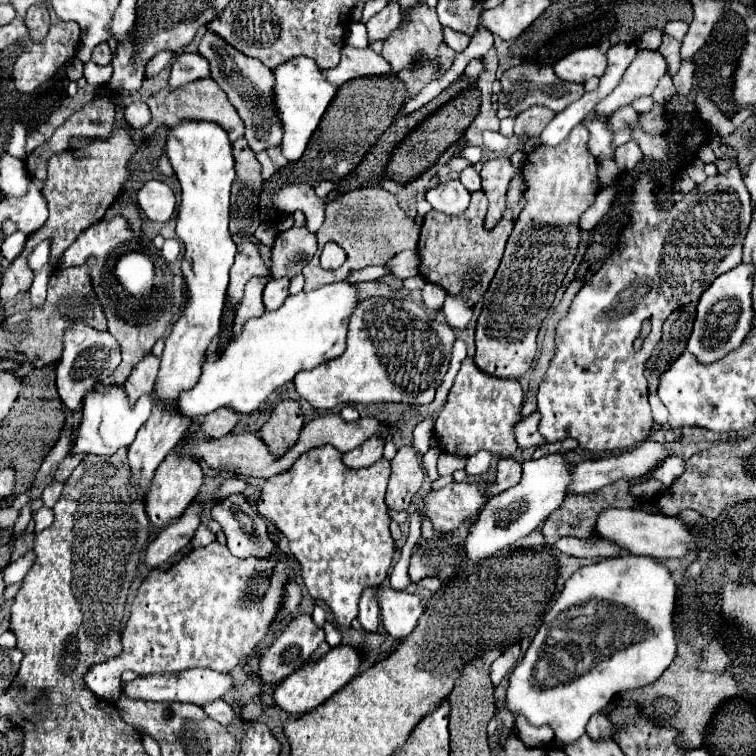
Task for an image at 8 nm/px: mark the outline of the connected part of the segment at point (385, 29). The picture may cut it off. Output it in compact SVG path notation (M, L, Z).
M392 2L392 6L388 4L384 10L380 10L374 18L366 22L368 44L376 40L386 40L392 34L392 30L398 28L398 12L400 12L398 2Z

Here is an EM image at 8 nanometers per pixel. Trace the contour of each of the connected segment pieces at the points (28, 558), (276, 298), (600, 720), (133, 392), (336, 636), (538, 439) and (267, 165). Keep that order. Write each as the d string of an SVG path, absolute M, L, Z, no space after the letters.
M26 552L22 558L10 562L4 570L4 582L6 584L14 584L14 582L22 582L22 578L26 576L28 568L34 564L34 552Z
M278 278L278 280L270 280L264 286L264 294L262 294L262 302L266 310L276 310L284 304L286 296L288 296L288 286L290 280L288 278Z
M598 712L598 714L592 716L592 720L588 722L586 732L588 732L594 740L598 740L598 738L610 738L610 736L612 736L612 724L608 722L608 718L606 718L602 712Z
M148 354L130 374L130 378L124 384L124 390L128 392L128 400L138 400L144 394L150 394L154 388L154 380L160 368L160 358Z
M324 622L324 632L326 632L326 638L324 638L324 640L326 640L332 648L340 644L340 638L342 638L342 636L340 636L340 630L334 628L330 622Z
M534 412L528 418L518 422L516 432L514 432L518 448L532 448L532 446L540 446L546 442L538 432L538 420L540 420L540 414Z
M258 152L256 154L256 158L260 160L260 164L262 164L262 176L268 180L270 176L274 176L278 170L280 170L280 166L278 164L274 164L270 158L268 158L268 154L266 152Z

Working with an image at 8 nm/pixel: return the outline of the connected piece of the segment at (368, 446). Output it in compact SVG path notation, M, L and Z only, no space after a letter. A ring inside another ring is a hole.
M372 438L372 440L366 440L364 444L360 444L358 448L346 452L342 456L342 460L348 468L366 468L366 466L372 466L374 462L378 462L382 458L382 452L384 452L384 442L380 442L378 438Z

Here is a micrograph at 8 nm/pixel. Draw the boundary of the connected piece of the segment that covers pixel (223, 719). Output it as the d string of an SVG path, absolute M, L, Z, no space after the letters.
M214 700L208 704L202 704L202 710L206 712L206 716L210 716L212 720L216 720L220 724L230 724L234 720L234 712L232 712L230 704L226 704L224 700Z

